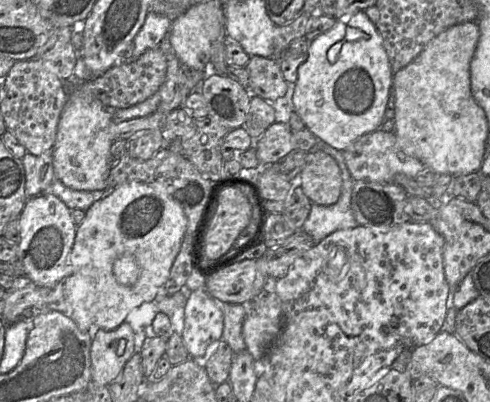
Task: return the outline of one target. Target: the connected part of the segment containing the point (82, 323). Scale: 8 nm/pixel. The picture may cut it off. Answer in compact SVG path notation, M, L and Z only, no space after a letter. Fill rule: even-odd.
M131 181L110 192L90 206L84 220L77 226L75 241L67 259L67 276L63 280L66 302L66 313L63 314L71 318L80 330L92 331L94 335L97 329L115 330L125 322L131 310L155 299L169 277L187 229L187 217L182 207L160 184ZM125 254L132 255L140 268L139 278L132 286L120 285L113 274L114 261Z

